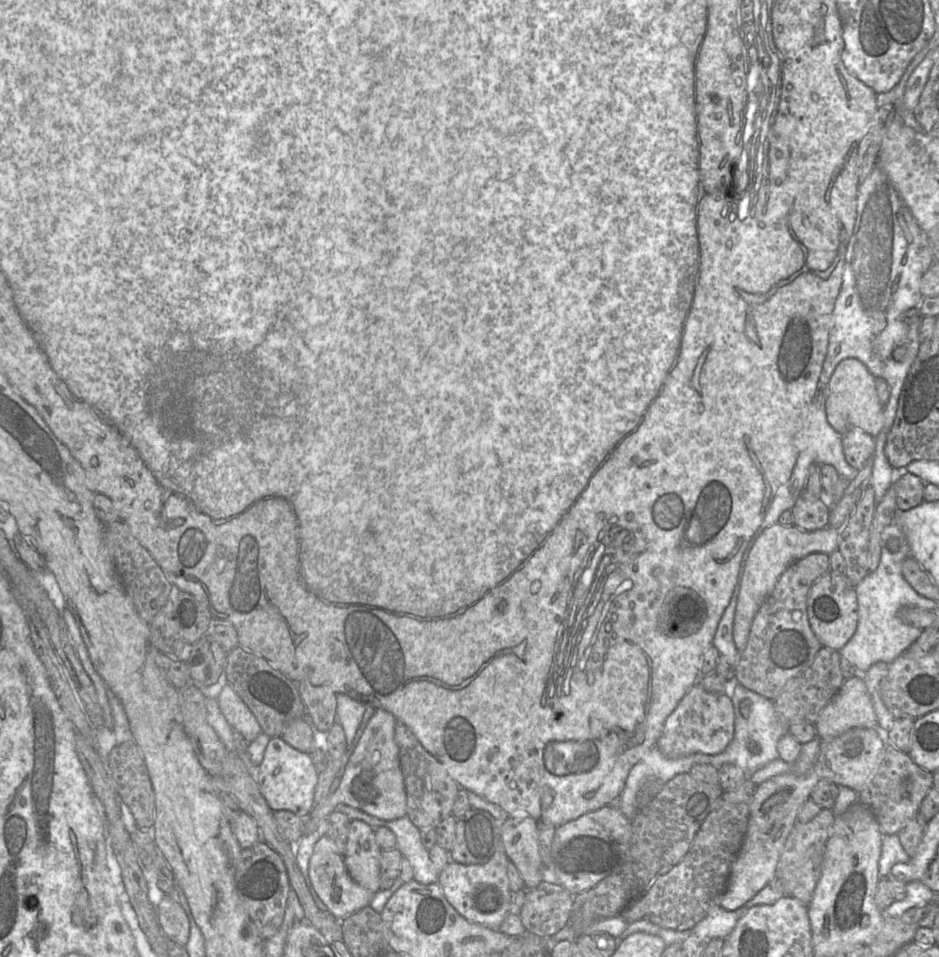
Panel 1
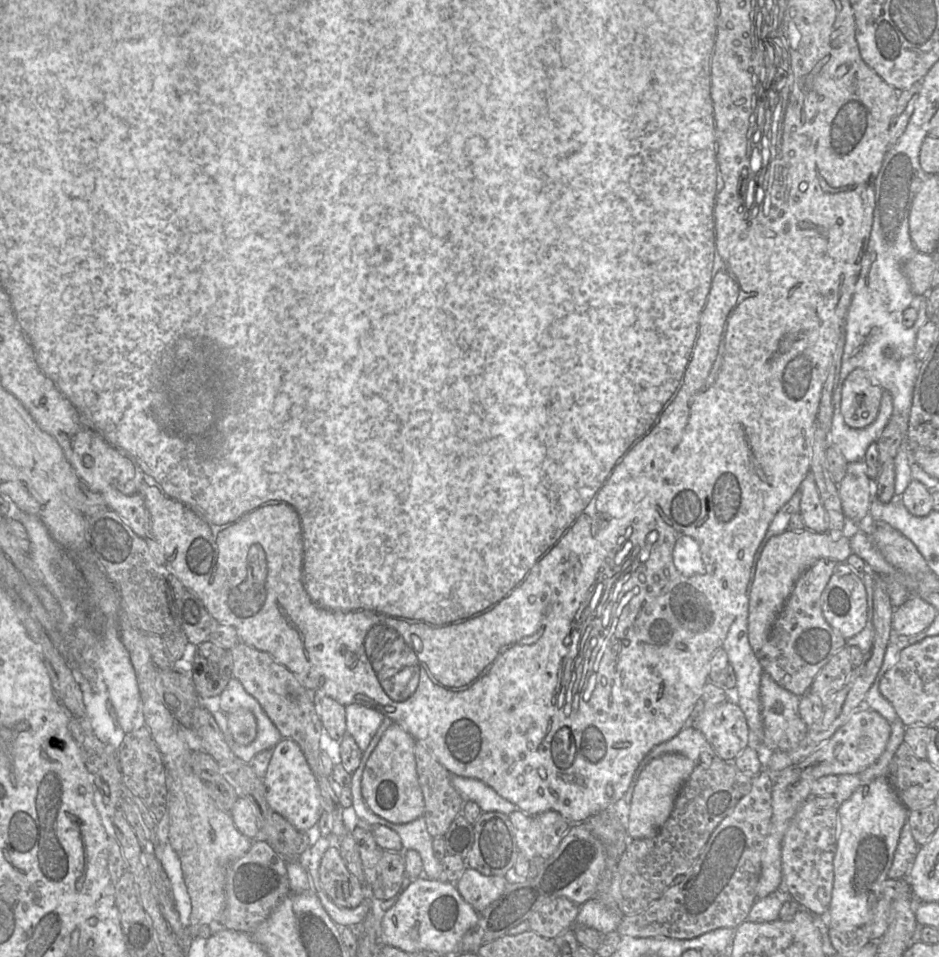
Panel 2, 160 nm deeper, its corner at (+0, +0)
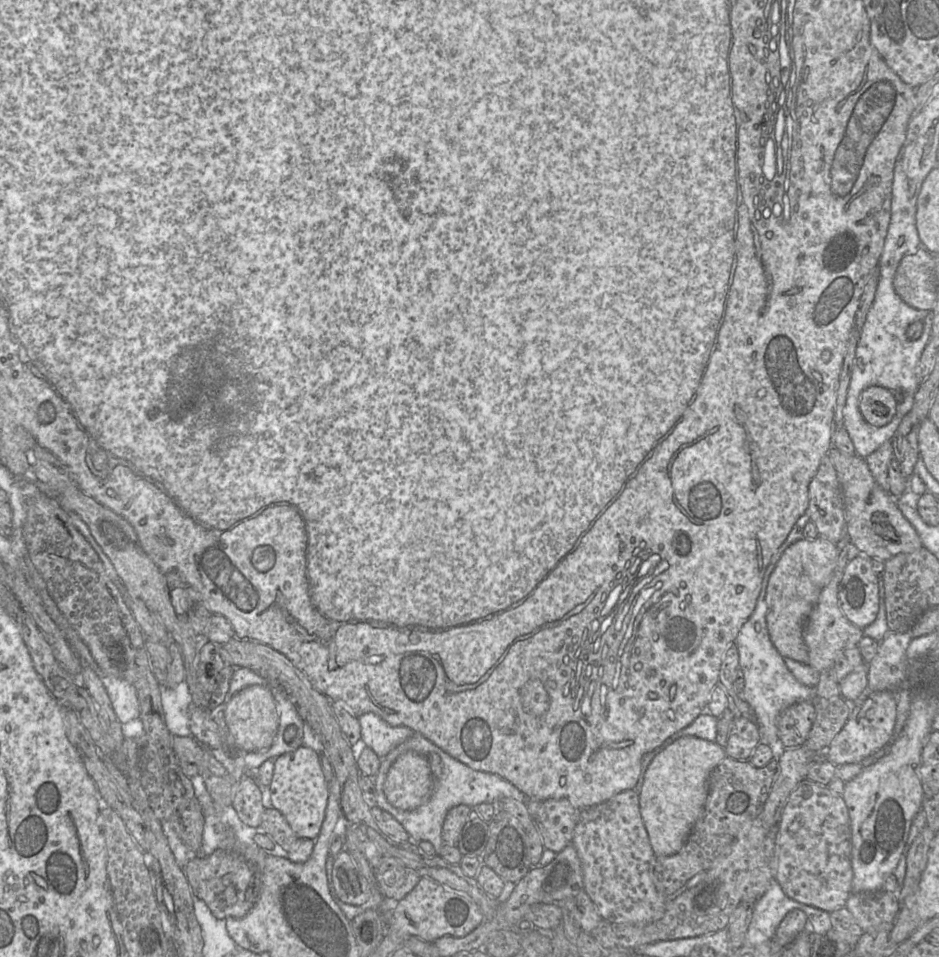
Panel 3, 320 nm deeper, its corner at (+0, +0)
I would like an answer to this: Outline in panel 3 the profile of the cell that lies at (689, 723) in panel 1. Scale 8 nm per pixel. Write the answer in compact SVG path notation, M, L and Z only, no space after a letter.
M737 716L724 749L730 758L749 761L759 743L760 733L757 724L746 717Z

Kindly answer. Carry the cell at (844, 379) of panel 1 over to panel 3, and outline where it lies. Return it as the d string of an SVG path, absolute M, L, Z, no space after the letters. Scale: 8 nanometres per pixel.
M869 386L859 398L859 410L865 421L876 427L887 425L895 416L895 394L880 386Z

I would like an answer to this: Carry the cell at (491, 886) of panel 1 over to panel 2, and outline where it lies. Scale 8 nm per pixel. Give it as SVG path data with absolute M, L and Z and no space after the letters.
M466 867L455 886L462 898L480 912L502 895L508 880L504 876L486 876Z

